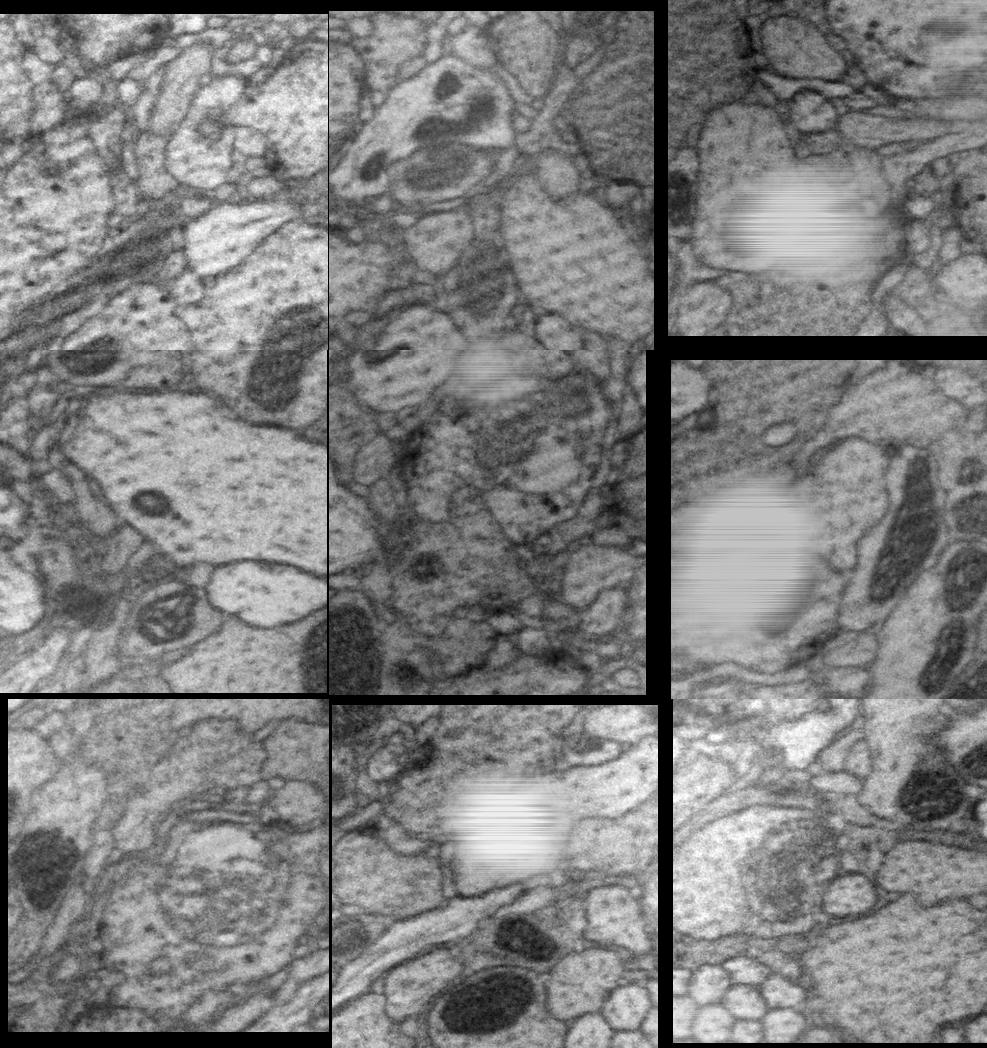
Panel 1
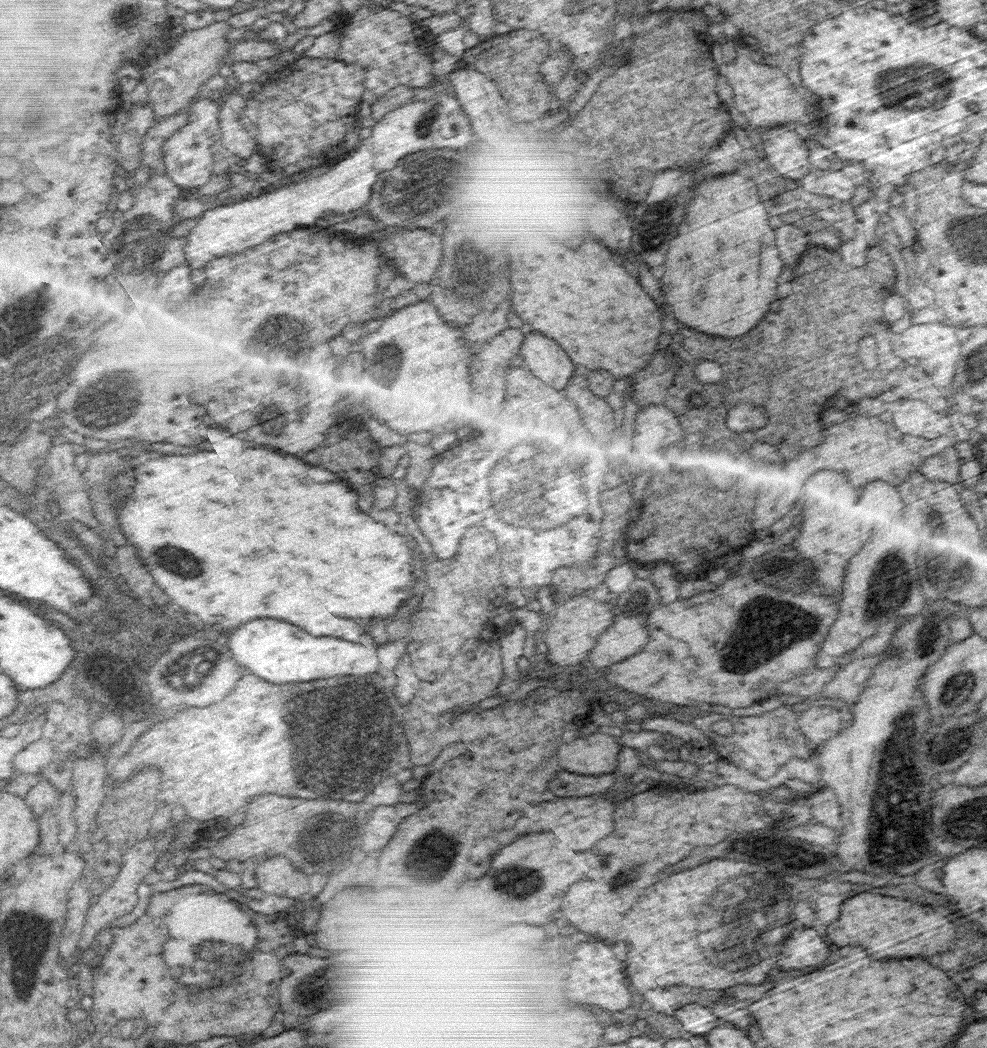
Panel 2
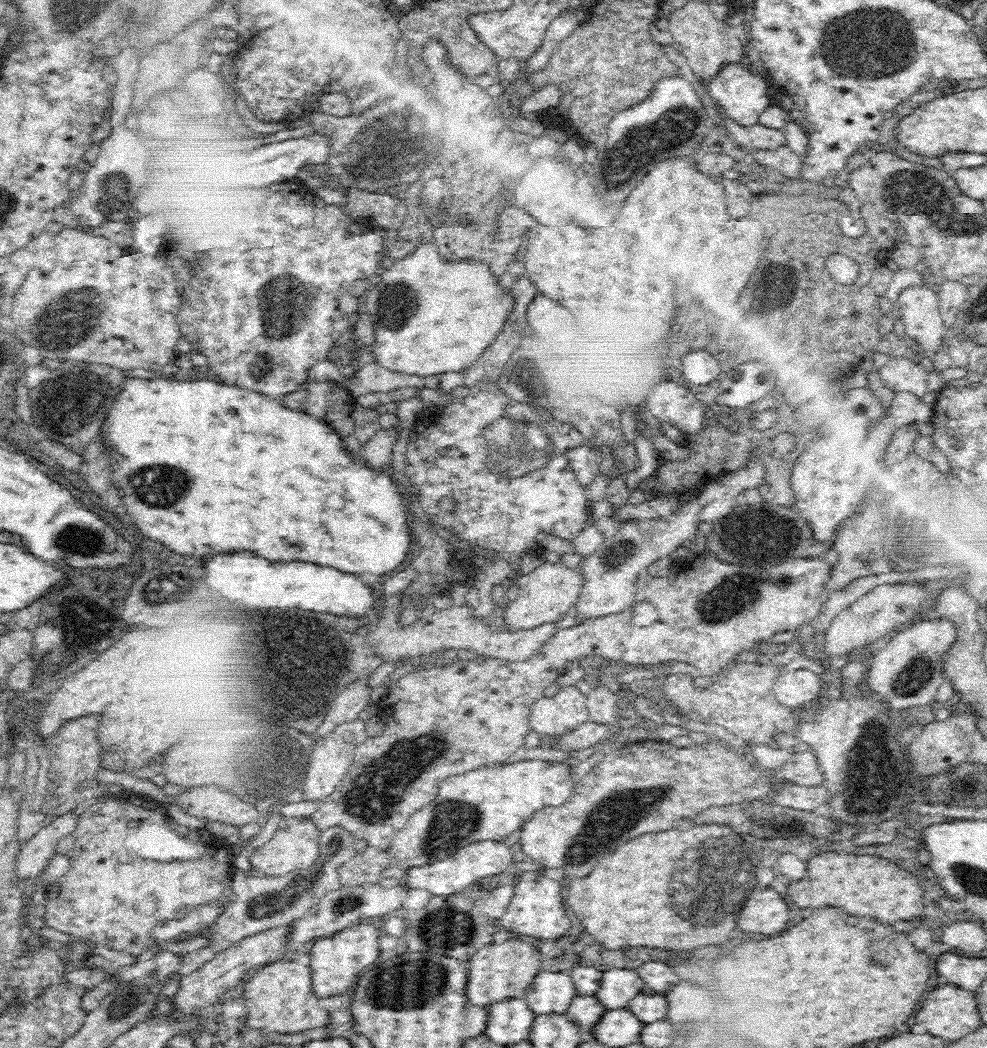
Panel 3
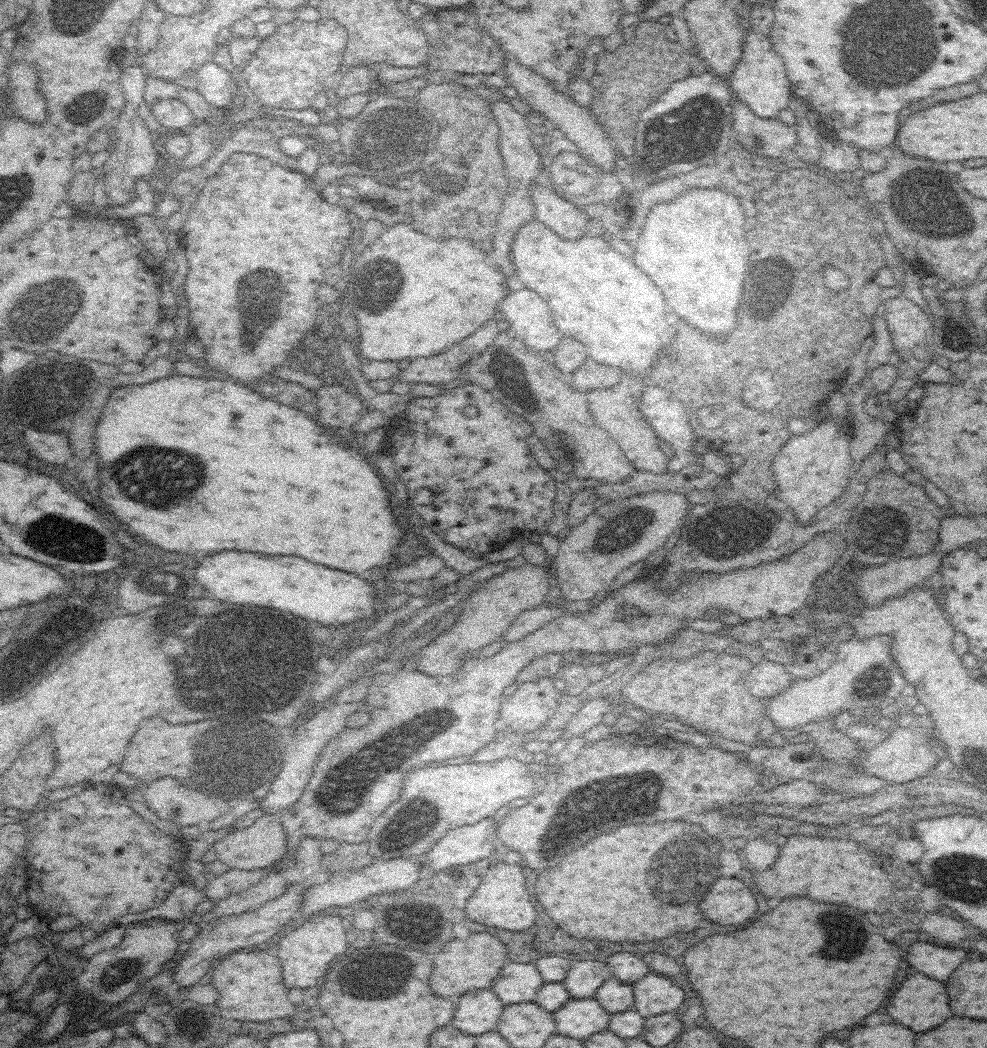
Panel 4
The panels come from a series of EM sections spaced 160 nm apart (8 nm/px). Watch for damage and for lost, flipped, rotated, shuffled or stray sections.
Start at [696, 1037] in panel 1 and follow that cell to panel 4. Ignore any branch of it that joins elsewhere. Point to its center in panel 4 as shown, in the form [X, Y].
[581, 1019]

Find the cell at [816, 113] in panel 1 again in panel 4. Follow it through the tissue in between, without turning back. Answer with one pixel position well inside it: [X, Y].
[761, 82]

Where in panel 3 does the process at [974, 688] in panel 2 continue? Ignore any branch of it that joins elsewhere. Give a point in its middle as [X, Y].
[910, 668]

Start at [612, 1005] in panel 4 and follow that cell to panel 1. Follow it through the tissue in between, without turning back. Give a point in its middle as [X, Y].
[743, 1002]

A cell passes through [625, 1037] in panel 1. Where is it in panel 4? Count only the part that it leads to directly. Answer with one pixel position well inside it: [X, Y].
[527, 1026]

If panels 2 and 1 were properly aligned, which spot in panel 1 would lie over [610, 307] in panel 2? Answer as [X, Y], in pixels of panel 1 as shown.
[623, 279]

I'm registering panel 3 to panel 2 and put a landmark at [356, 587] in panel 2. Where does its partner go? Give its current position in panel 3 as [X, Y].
[335, 542]

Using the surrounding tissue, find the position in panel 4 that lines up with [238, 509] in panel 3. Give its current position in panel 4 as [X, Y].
[213, 503]

